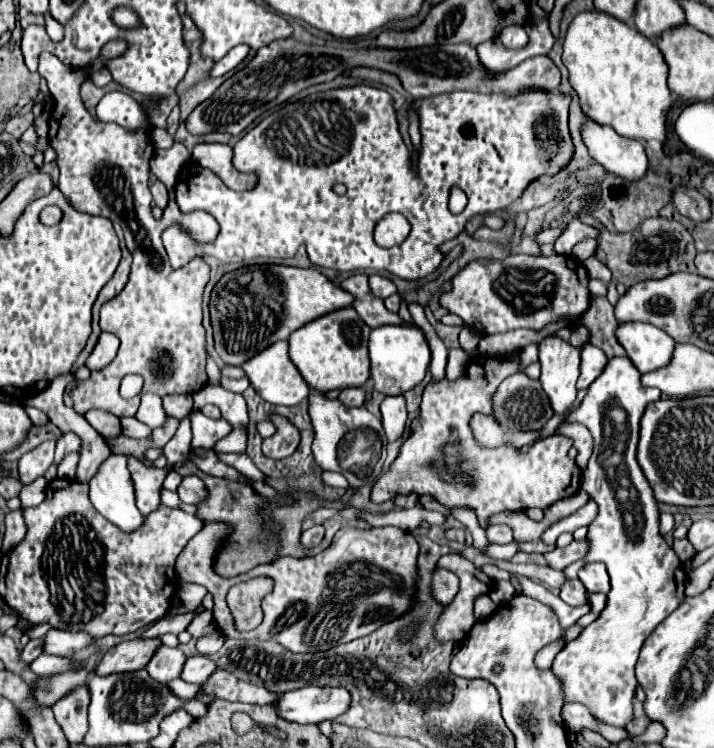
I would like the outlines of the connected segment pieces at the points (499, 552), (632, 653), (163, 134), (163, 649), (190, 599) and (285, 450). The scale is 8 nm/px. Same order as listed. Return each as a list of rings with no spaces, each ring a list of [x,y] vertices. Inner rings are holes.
[[[512,540],[510,544],[490,544],[486,548],[486,554],[494,560],[512,560],[512,556],[516,556],[520,552],[520,542],[518,540]]]
[[[626,356],[612,358],[608,366],[604,368],[604,374],[600,374],[600,378],[596,378],[596,382],[592,382],[592,386],[588,388],[588,394],[582,400],[582,404],[566,418],[568,422],[576,420],[584,424],[594,436],[594,454],[590,458],[590,466],[582,472],[582,490],[586,490],[590,500],[598,504],[598,516],[588,526],[588,540],[590,540],[588,556],[580,562],[570,564],[564,570],[564,574],[567,580],[576,579],[578,571],[584,564],[596,562],[596,560],[604,562],[614,580],[614,592],[612,592],[612,598],[608,598],[604,612],[600,614],[600,644],[566,644],[556,654],[552,670],[564,682],[566,702],[580,702],[588,706],[596,718],[620,728],[624,728],[632,720],[632,698],[638,686],[636,676],[634,676],[634,666],[636,666],[642,642],[672,610],[676,610],[676,606],[680,606],[680,602],[684,600],[684,584],[686,584],[686,572],[682,572],[682,564],[678,556],[658,532],[658,516],[660,516],[658,504],[636,460],[640,418],[650,402],[660,400],[660,394],[662,394],[660,390],[644,388],[640,384],[640,372],[636,370],[636,366],[632,366],[630,358]]]
[[[154,128],[152,132],[152,142],[156,148],[170,148],[174,144],[174,138],[166,132],[166,130],[160,130],[160,128]]]
[[[162,644],[146,664],[146,670],[152,680],[166,684],[174,678],[180,678],[180,666],[184,666],[184,658],[186,656],[180,648],[170,648]]]
[[[182,582],[180,588],[178,588],[178,596],[180,596],[182,606],[172,608],[168,612],[168,616],[178,616],[178,614],[188,614],[188,612],[198,610],[206,592],[208,590],[204,586],[200,586],[200,584],[186,584],[186,582]]]
[[[272,416],[272,422],[276,424],[276,434],[272,438],[266,438],[264,444],[262,444],[262,452],[264,456],[272,458],[272,460],[280,460],[280,458],[286,458],[290,456],[298,442],[300,442],[300,432],[294,424],[290,424],[286,418],[282,416]]]

